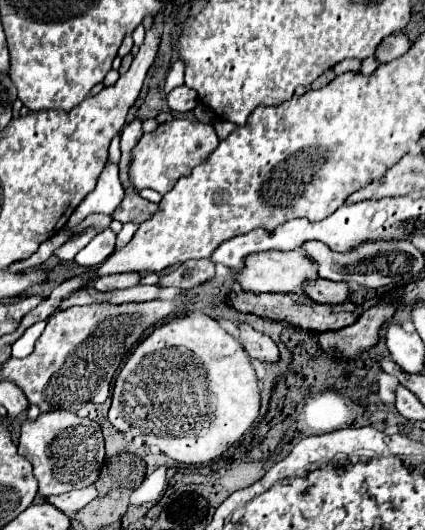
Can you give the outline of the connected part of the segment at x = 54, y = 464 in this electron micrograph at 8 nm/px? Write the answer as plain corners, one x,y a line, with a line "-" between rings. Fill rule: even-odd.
67,410
41,412
37,420
23,420
19,436
19,454
27,456
33,466
33,474
39,480
39,492
43,498
51,494
63,494
81,486
91,486
101,472
105,460
103,434
95,420
79,418

